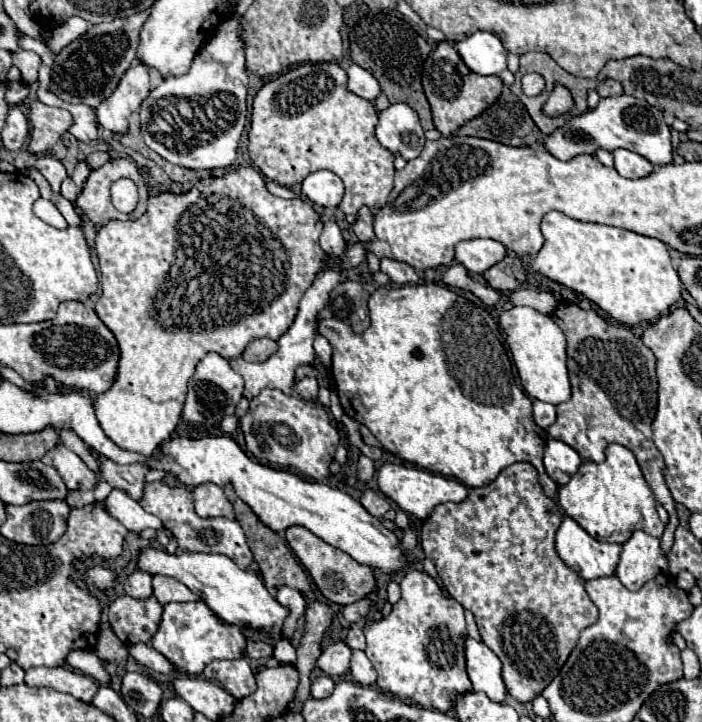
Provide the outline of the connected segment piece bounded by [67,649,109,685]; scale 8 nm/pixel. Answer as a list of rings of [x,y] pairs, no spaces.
[[[71,649],[69,655],[67,655],[67,663],[73,667],[73,669],[79,669],[83,671],[85,675],[93,677],[95,681],[99,683],[109,683],[109,675],[105,673],[99,657],[95,655],[95,651],[91,649]]]

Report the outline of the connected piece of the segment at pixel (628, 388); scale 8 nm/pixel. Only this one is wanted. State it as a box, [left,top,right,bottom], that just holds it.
[547,301,679,554]

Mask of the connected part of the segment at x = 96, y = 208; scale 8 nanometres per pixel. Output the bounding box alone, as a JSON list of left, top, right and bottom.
[77,157,147,225]

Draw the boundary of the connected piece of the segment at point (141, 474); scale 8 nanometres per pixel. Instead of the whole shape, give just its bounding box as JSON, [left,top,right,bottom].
[99,457,149,501]

